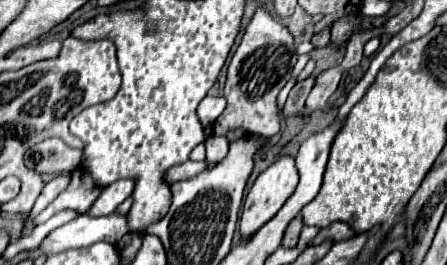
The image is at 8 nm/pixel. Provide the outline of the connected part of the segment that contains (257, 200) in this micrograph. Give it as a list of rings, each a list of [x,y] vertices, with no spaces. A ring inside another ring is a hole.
[[[282,155],[276,159],[276,163],[272,163],[268,169],[264,169],[244,199],[242,217],[240,217],[242,239],[248,239],[254,231],[258,231],[258,227],[262,227],[266,221],[270,221],[278,213],[278,209],[286,203],[286,199],[294,193],[296,185],[298,185],[298,169],[296,169],[292,155]]]

